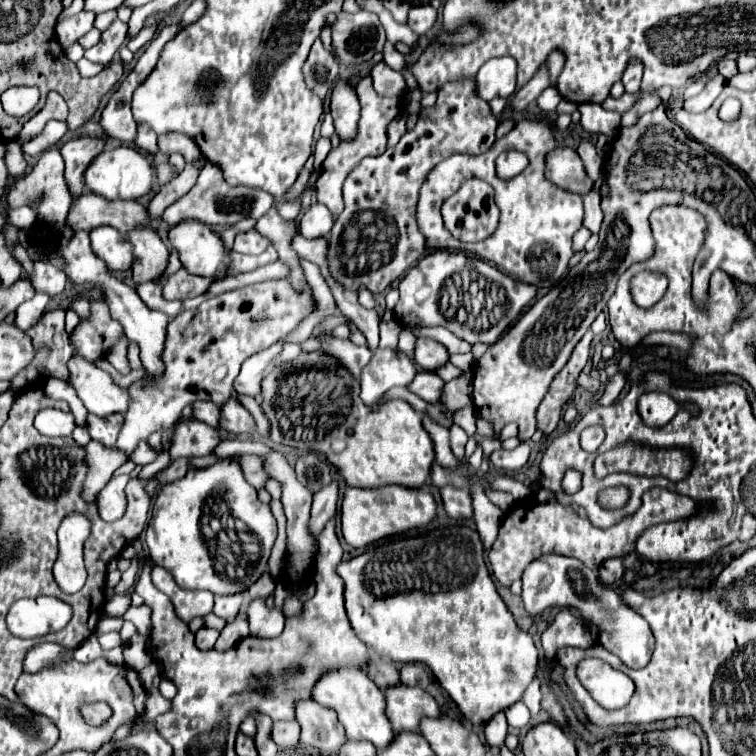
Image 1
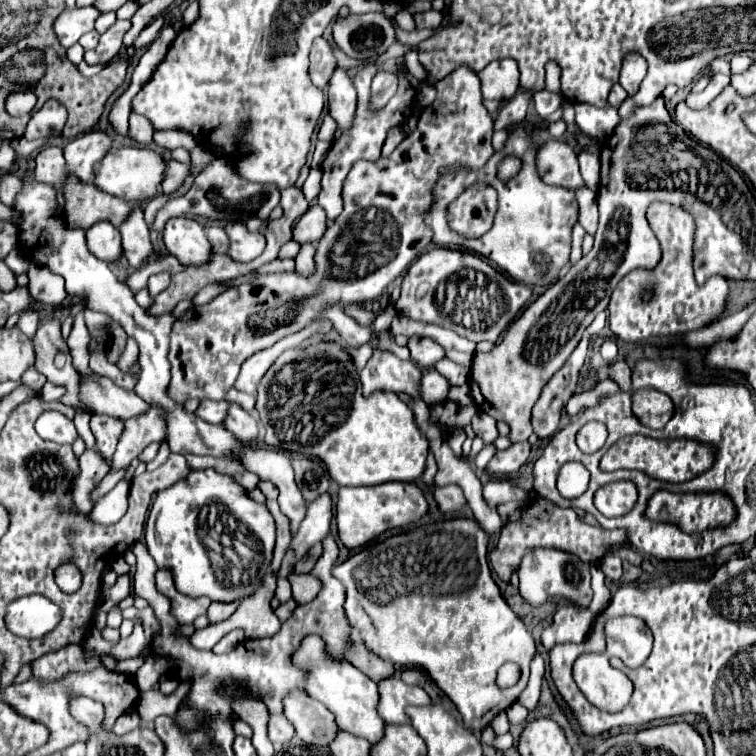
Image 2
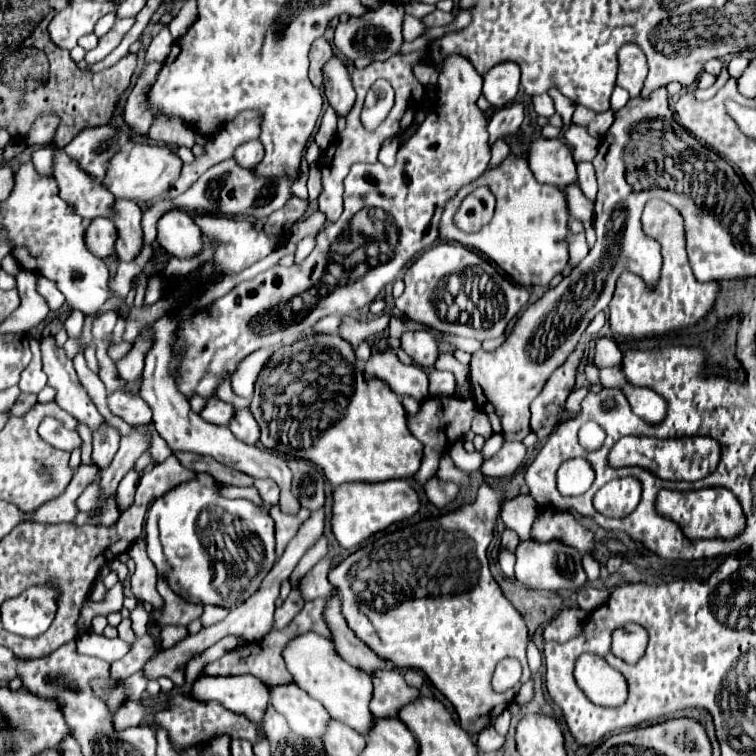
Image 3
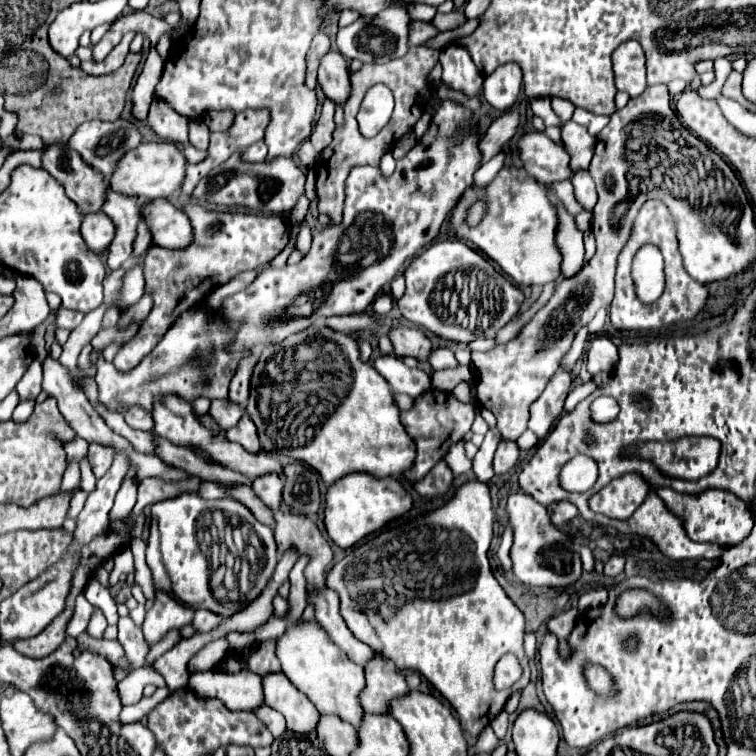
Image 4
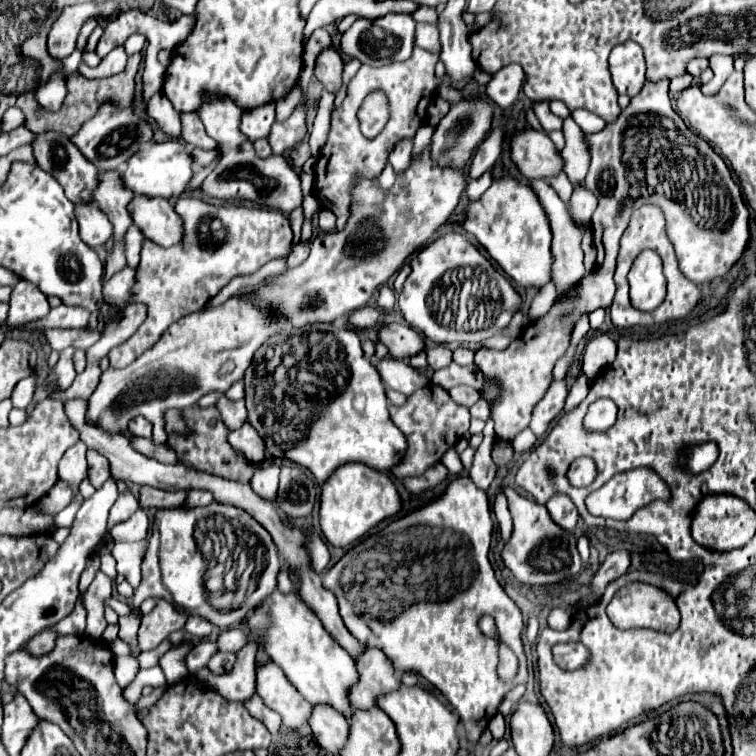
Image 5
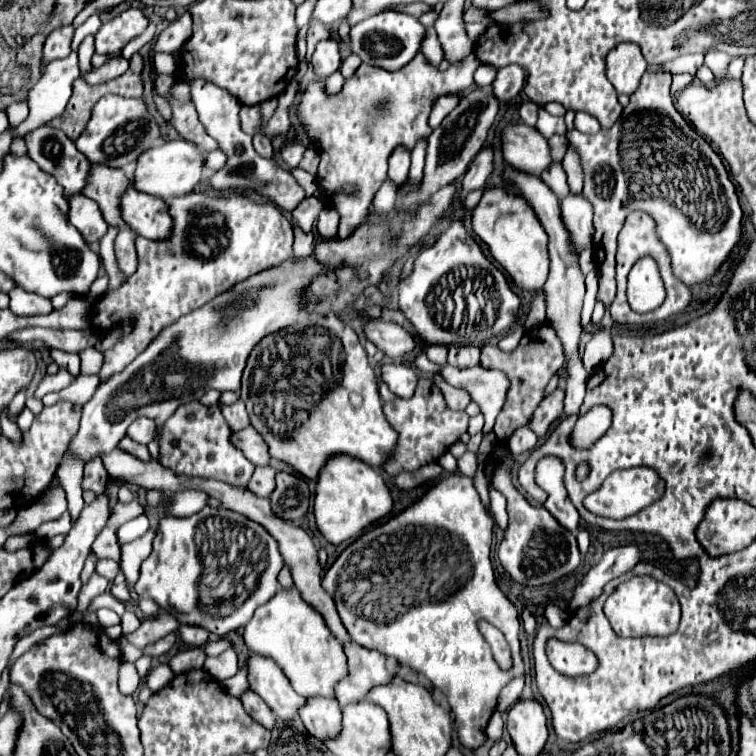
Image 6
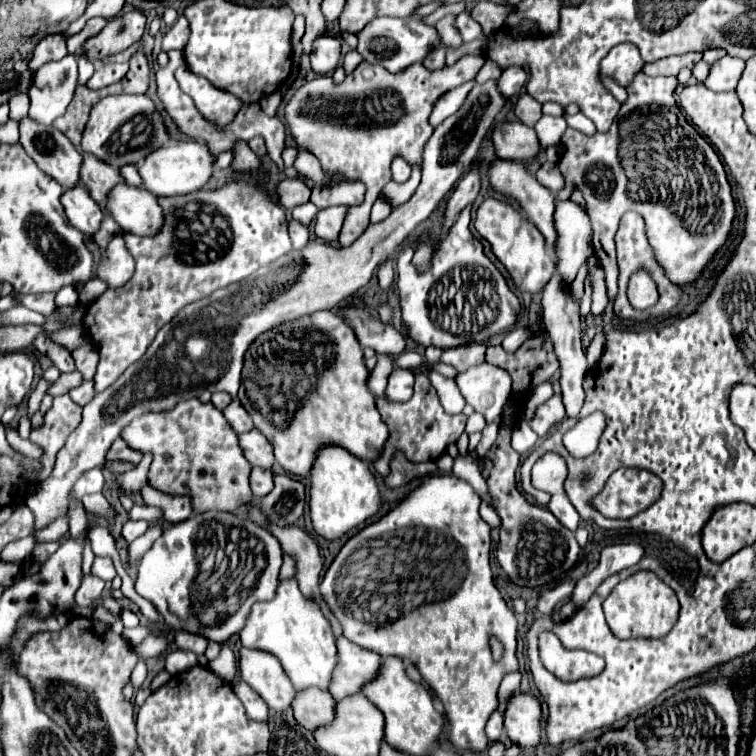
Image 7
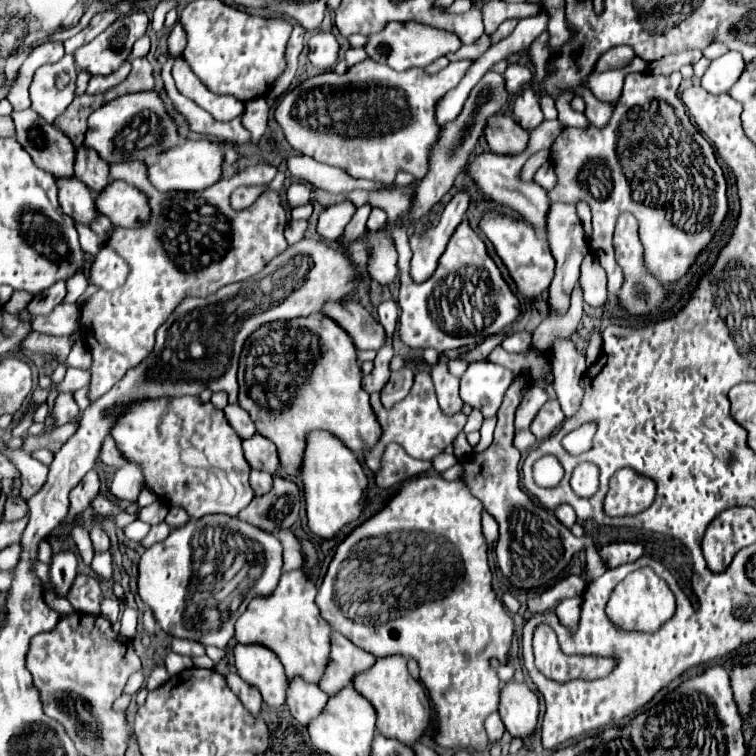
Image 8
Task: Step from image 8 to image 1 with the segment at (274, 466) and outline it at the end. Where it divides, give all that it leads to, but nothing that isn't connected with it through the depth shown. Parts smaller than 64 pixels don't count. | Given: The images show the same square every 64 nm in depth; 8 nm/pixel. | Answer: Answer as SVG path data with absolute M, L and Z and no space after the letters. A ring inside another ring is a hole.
M230 398L222 406L222 418L220 418L222 430L232 432L232 434L248 434L250 430L254 430L254 426L256 426L254 418L236 398Z

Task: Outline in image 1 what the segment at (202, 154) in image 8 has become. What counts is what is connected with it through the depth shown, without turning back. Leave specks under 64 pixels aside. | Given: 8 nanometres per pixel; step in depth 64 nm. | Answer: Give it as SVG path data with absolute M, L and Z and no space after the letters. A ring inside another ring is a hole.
M118 146L114 150L104 150L90 164L84 178L86 178L86 190L100 194L108 200L136 200L152 190L154 182L152 156L148 152L138 152L132 146Z

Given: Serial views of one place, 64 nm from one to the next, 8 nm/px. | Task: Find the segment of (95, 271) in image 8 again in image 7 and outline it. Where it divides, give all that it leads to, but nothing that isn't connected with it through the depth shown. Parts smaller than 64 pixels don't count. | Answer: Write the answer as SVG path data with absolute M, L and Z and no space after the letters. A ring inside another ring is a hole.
M114 236L100 258L100 264L96 268L96 278L106 282L108 288L118 288L130 280L132 272L134 272L132 256L128 256L124 240L120 240L120 236Z

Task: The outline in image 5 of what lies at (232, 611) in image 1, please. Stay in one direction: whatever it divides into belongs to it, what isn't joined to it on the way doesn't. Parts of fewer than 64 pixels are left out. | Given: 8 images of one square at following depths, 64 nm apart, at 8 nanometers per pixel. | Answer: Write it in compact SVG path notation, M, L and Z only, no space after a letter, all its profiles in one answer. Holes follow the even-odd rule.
M194 616L194 618L188 618L184 630L196 640L206 640L214 628L212 628L212 624L204 624L204 620L196 620L196 616Z

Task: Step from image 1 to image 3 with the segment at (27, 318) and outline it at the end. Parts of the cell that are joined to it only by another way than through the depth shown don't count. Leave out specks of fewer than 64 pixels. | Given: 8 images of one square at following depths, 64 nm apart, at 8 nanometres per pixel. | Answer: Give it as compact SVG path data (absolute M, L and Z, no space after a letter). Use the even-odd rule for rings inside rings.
M30 338L30 349L33 353L32 362L22 372L18 386L26 394L38 394L46 386L46 376L42 372L40 345L34 338Z

